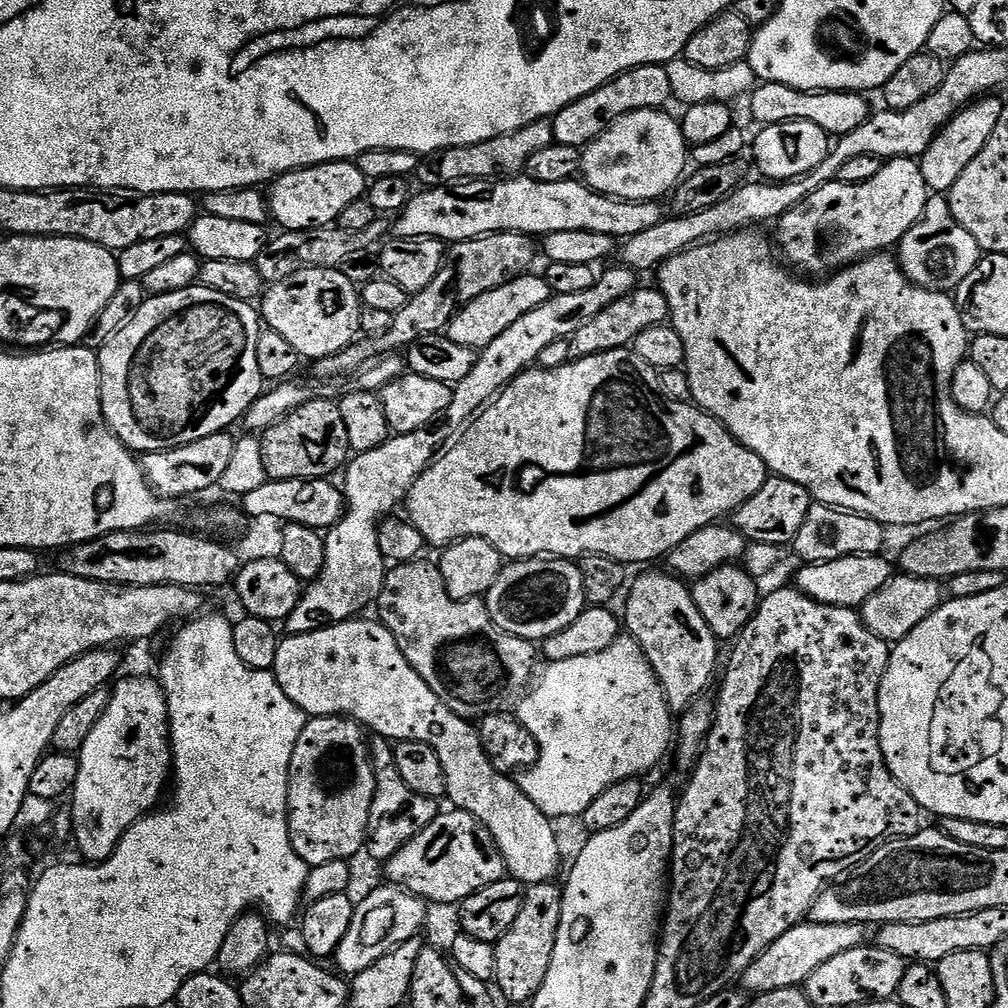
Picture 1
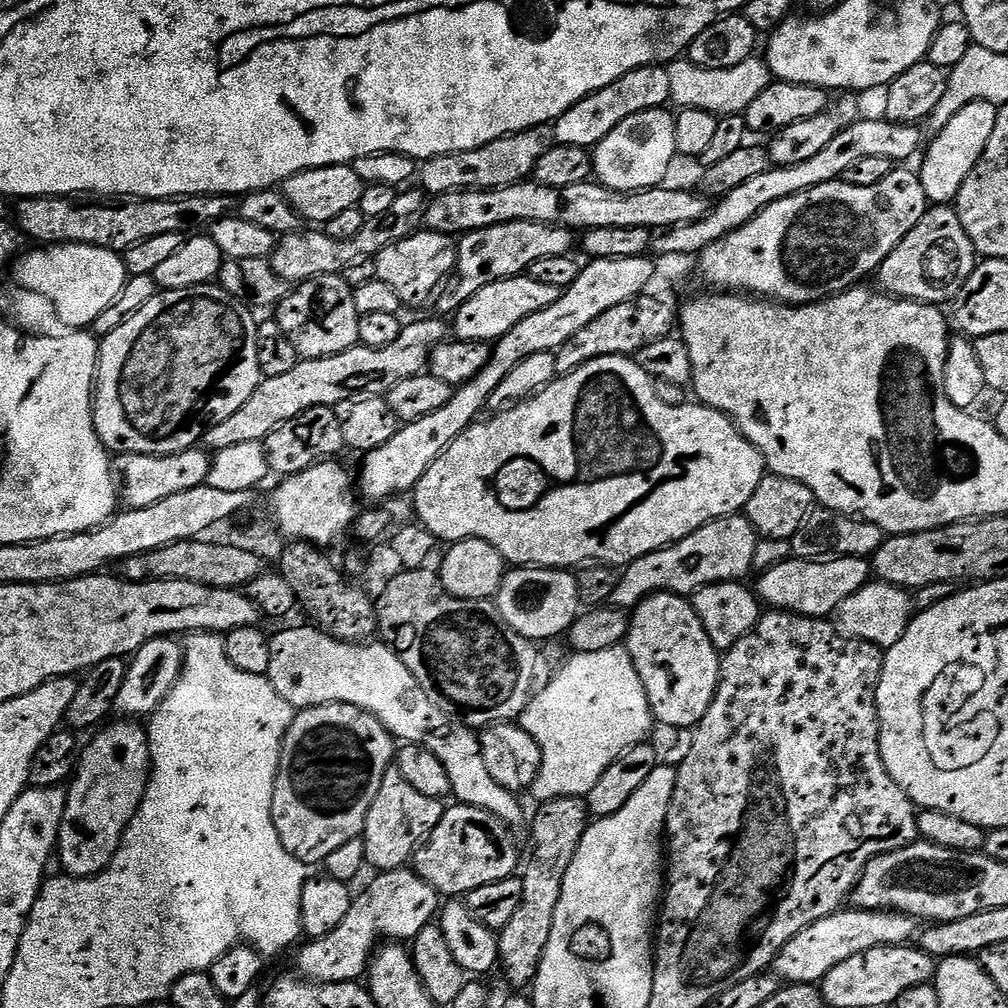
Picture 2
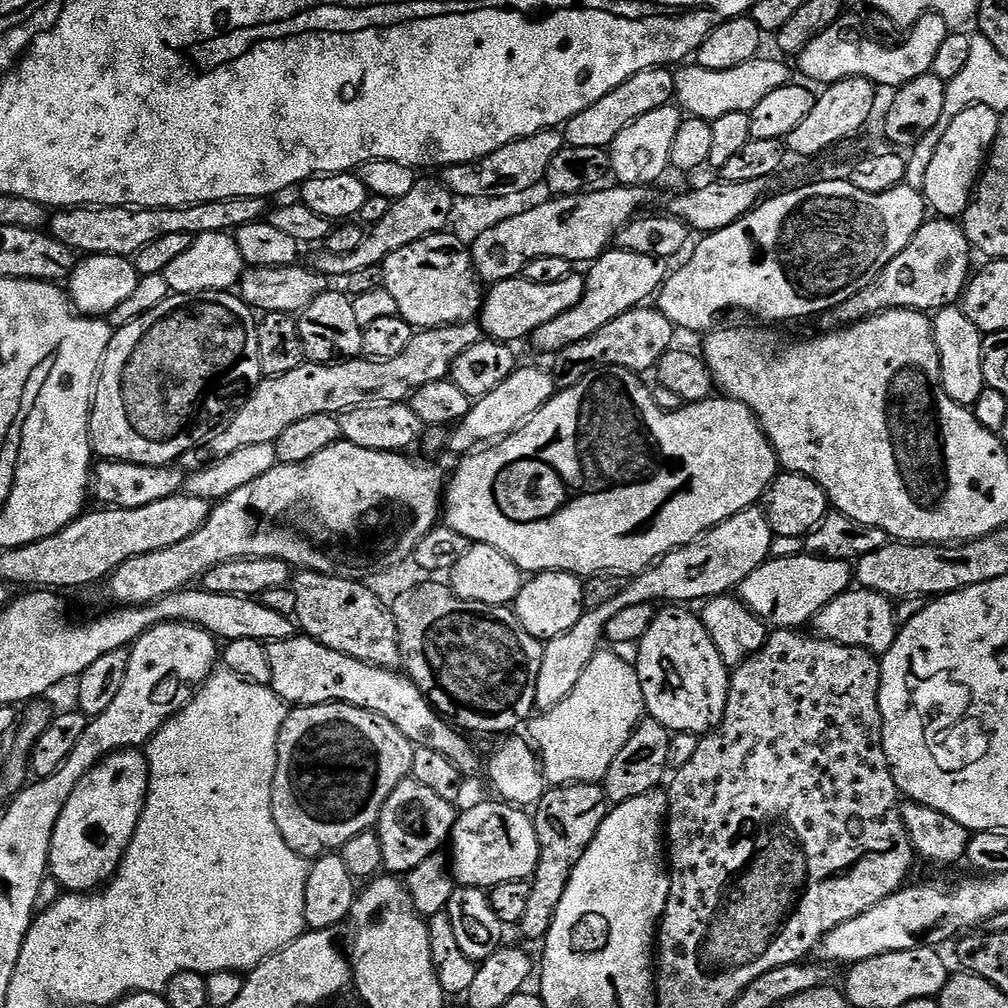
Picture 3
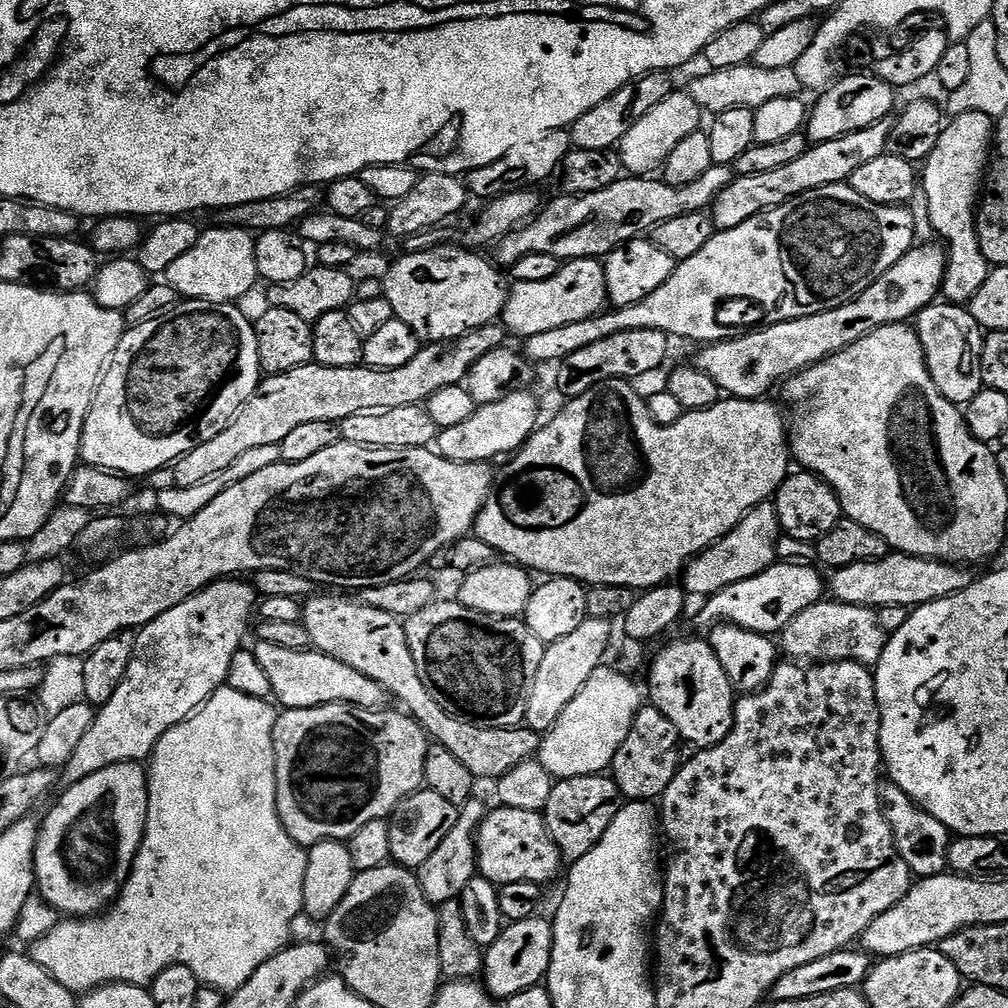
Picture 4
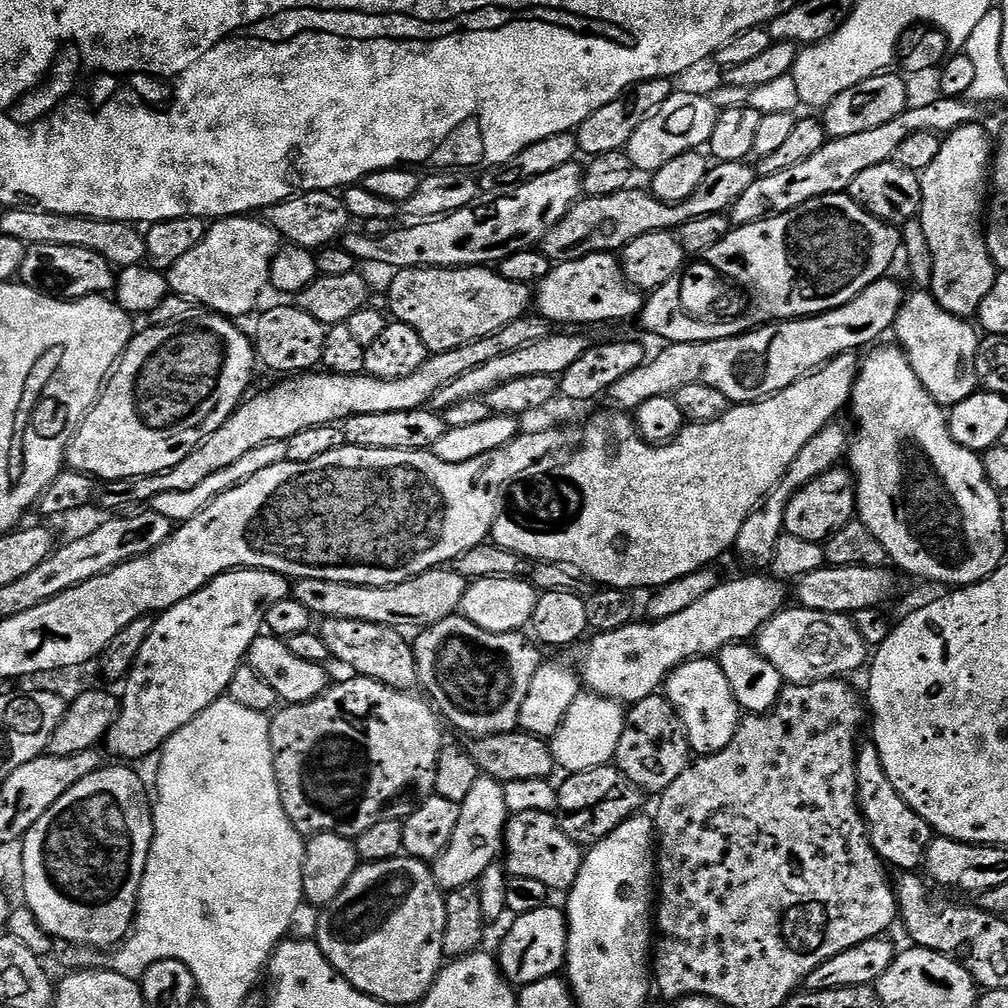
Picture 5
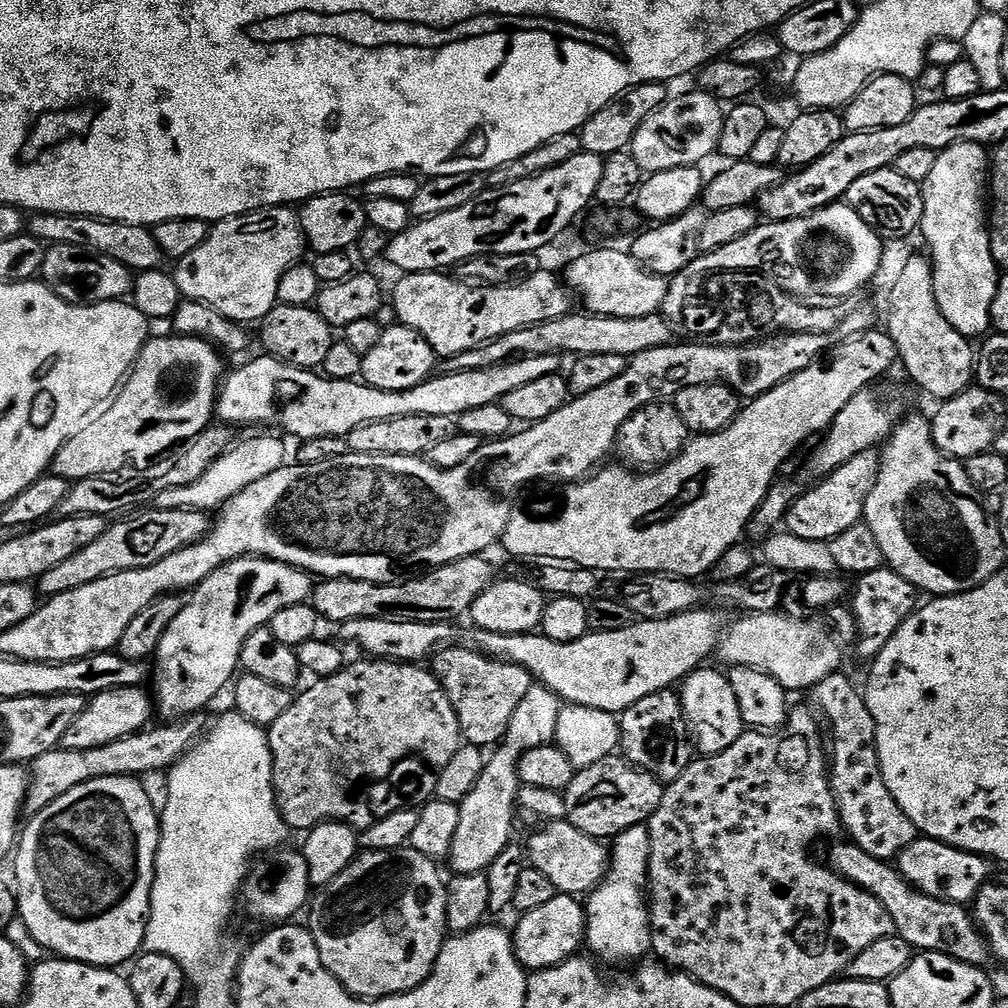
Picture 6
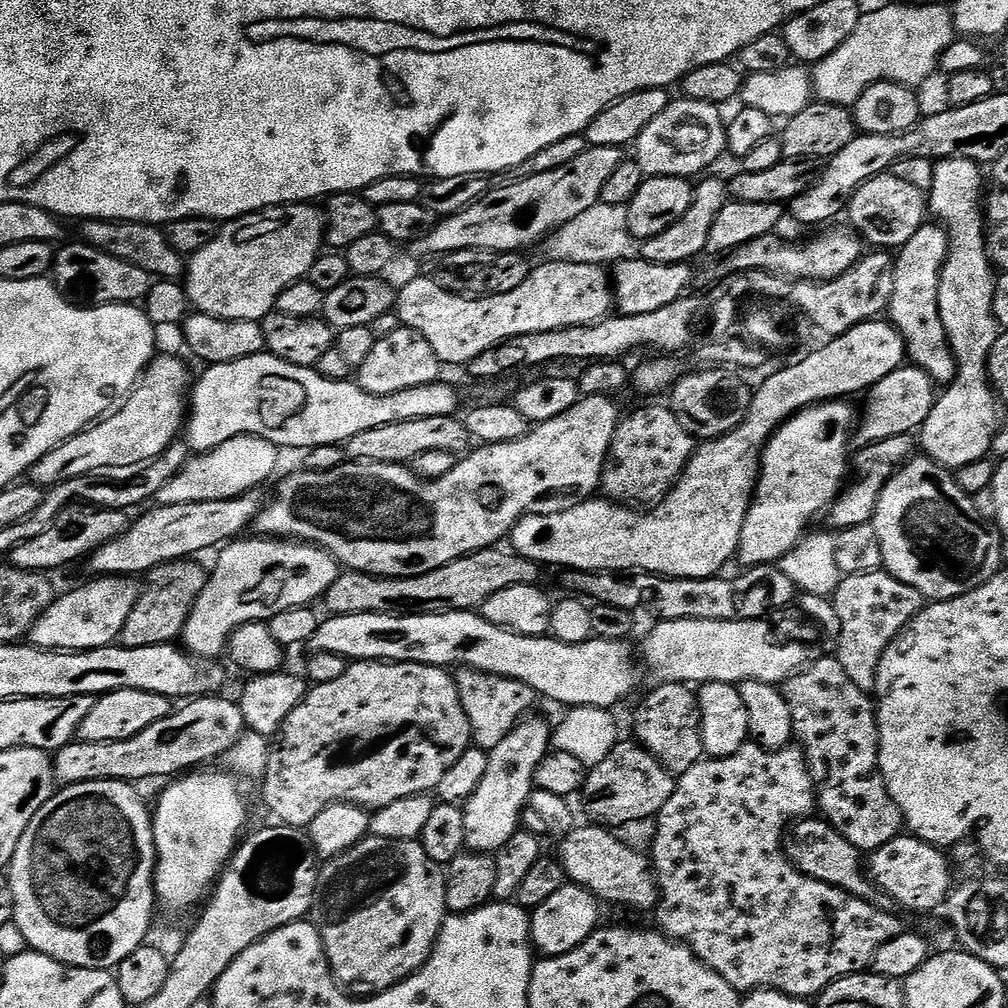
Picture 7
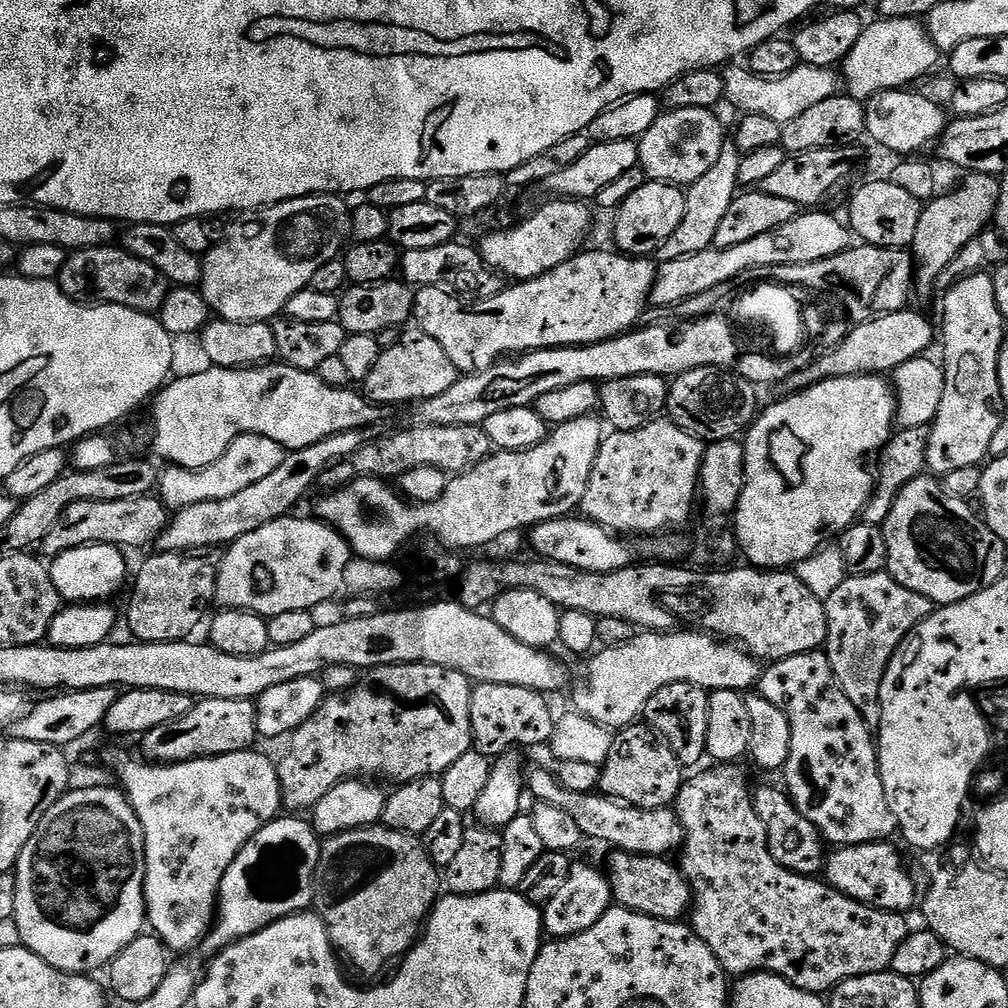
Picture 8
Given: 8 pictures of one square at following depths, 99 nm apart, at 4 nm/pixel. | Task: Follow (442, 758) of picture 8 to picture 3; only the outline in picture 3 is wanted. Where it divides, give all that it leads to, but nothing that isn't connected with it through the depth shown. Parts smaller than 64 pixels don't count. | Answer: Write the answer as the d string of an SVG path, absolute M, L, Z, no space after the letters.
M337 703L293 707L288 713L278 738L278 762L276 763L276 773L272 783L274 822L282 834L282 838L286 838L286 846L290 846L290 850L294 850L305 858L319 858L343 848L346 842L350 842L350 838L354 838L354 834L362 834L375 829L376 821L382 814L382 806L386 806L386 798L390 798L390 794L394 794L394 786L398 786L398 782L411 777L415 753L416 748L410 742L410 738L406 738L406 734L402 734L402 730L398 730L398 726L394 726L394 722L382 718L382 714L377 712L371 712L365 708L355 708L353 704Z

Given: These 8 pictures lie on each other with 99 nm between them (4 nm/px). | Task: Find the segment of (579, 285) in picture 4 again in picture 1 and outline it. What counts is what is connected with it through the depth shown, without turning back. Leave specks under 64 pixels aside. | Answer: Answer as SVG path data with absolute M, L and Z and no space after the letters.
M532 275L519 276L478 298L474 298L470 303L464 305L456 313L456 317L449 322L446 335L454 342L458 342L458 346L477 350L494 342L494 338L498 338L498 334L502 334L502 330L506 330L506 326L514 326L514 322L518 322L518 318L522 318L522 314L530 314L530 310L542 306L553 296L550 286L546 286L543 275Z

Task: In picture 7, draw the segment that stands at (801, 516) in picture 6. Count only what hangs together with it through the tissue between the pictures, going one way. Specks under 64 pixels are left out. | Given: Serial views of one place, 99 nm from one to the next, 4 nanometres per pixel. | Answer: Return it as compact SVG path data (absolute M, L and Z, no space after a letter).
M895 436L882 438L882 442L874 442L870 446L859 449L850 460L852 471L850 479L841 488L839 496L832 501L832 505L828 507L826 519L829 525L827 524L827 527L839 530L870 524L876 517L878 500L882 498L882 490L886 490L886 482L890 482L892 476L899 472L913 455L912 444L914 448L912 436Z

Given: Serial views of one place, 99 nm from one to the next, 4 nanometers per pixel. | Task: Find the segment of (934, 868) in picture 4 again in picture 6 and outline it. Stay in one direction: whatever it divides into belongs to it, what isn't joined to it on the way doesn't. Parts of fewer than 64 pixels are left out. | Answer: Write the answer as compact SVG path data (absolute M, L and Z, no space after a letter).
M843 671L834 672L822 678L814 689L816 700L820 703L819 711L824 711L823 719L832 723L832 736L830 732L830 779L832 781L832 792L836 795L836 808L840 811L840 822L843 831L850 837L851 843L856 844L866 854L874 854L879 860L895 861L906 846L910 846L918 838L914 822L906 818L902 806L890 794L886 786L886 778L882 778L882 766L878 758L878 746L876 745L876 727L874 726L874 714L870 714L868 703L864 700L863 691L851 680L844 676Z

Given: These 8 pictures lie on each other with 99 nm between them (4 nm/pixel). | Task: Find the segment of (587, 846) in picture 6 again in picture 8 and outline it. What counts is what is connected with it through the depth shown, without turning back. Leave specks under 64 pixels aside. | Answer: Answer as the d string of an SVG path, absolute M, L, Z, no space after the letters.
M619 850L611 853L606 875L615 903L631 912L641 912L655 920L675 920L689 915L692 906L692 888L671 859L663 856L639 856Z

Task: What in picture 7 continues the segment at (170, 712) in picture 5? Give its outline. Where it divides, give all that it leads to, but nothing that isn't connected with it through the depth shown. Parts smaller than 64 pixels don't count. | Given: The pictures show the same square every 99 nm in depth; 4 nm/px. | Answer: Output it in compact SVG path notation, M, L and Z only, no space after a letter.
M237 538L219 549L220 561L216 569L211 569L208 584L198 602L194 602L194 610L184 627L183 647L201 660L216 660L220 655L223 657L229 640L244 624L267 622L274 614L282 614L282 610L315 605L315 600L319 601L341 574L341 565L325 548L317 548L315 544L283 538L248 539Z

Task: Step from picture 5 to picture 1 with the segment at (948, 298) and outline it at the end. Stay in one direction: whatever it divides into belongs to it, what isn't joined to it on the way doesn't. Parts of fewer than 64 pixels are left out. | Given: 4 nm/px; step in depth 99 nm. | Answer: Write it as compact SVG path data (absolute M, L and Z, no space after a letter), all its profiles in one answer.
M981 98L963 108L945 128L940 129L934 142L919 157L922 178L926 178L933 193L947 194L954 182L962 178L962 170L966 170L966 166L978 158L978 150L990 142L990 134L994 134L994 126L998 126L998 118L1002 118L1002 110L1006 107L1005 101L992 99L996 98Z

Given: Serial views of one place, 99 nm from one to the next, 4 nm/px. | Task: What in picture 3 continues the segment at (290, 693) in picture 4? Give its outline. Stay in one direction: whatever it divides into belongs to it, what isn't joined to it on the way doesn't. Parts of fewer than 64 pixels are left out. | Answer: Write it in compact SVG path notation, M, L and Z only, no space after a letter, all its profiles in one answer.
M297 634L290 640L273 640L267 645L267 650L272 675L270 686L285 704L353 704L355 708L377 712L382 714L382 718L394 722L394 726L398 726L398 730L402 730L402 734L406 734L416 748L438 750L438 754L446 754L446 758L450 758L450 762L454 762L454 766L458 766L462 773L471 774L479 764L481 767L482 760L476 757L468 741L471 739L449 724L407 675L396 670L377 668L375 664L358 662L303 634Z

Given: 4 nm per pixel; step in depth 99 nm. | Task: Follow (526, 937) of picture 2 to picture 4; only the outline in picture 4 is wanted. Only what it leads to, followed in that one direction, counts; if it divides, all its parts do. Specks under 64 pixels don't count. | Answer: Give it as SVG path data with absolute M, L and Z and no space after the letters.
M611 775L575 776L553 783L542 815L561 857L565 861L575 862L599 842L602 834L606 834L610 822L614 822L621 807L622 797Z

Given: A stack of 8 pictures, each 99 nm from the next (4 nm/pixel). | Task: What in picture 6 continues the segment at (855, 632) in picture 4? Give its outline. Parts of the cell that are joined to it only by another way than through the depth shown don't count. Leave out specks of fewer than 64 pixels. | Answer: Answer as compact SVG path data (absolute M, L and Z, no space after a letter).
M784 610L754 612L741 617L729 632L727 629L723 633L718 645L718 656L725 660L725 665L733 668L746 666L768 672L792 694L803 688L815 689L822 678L841 671L842 644L833 629L831 632L826 625L816 620L799 620L796 616L787 616Z

